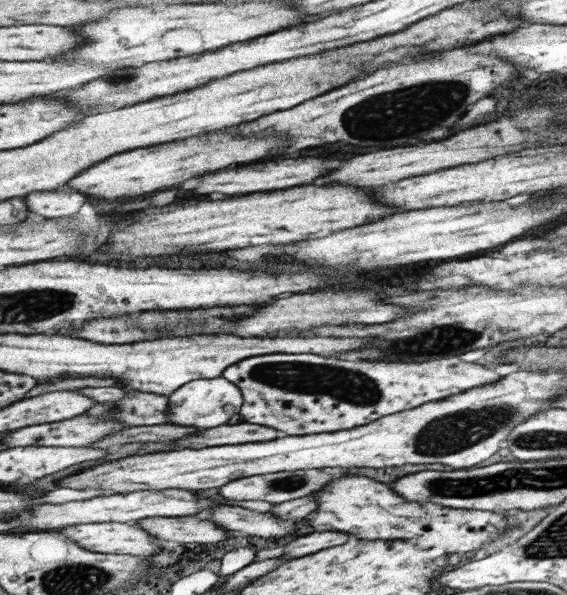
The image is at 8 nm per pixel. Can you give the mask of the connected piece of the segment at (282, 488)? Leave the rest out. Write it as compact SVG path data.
M327 467L327 469L305 469L305 471L281 471L263 475L251 475L242 479L229 481L227 485L216 487L215 491L231 501L267 501L267 503L283 503L297 497L305 497L316 492L331 480L347 477L347 471L342 467Z

